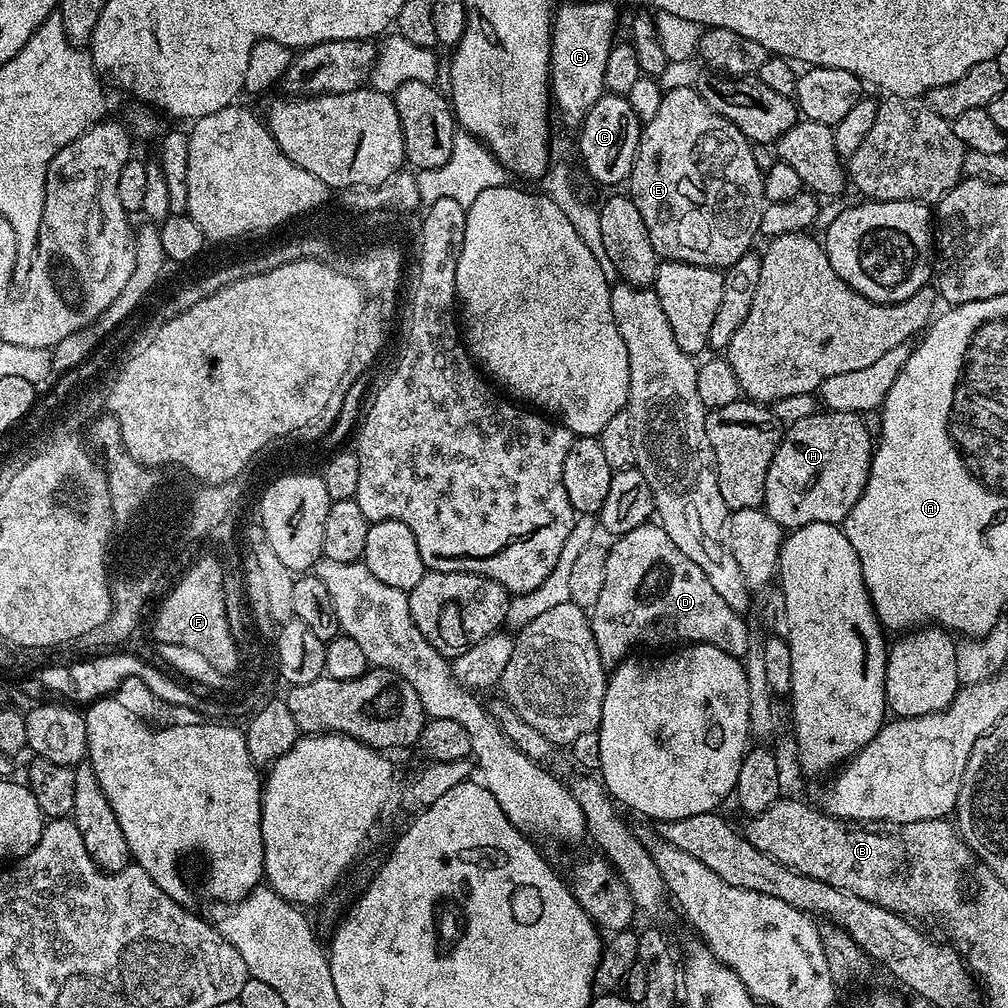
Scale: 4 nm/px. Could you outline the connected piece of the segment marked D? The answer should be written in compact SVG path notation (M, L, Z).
M649 522L638 526L634 530L630 530L625 536L617 536L611 541L608 548L608 557L606 558L606 579L602 585L602 594L598 594L598 602L590 609L590 623L592 633L594 634L594 642L598 646L598 654L602 658L605 666L615 666L622 660L629 659L631 648L636 648L639 644L676 644L672 646L687 646L689 644L709 644L710 646L718 646L718 650L726 650L733 654L743 654L747 646L748 632L750 629L749 622L744 621L745 617L741 613L735 612L730 606L726 606L726 598L722 598L722 594L714 591L714 586L710 586L710 578L706 578L706 574L702 574L702 570L698 570L698 566L694 562L690 562L690 558L686 558L686 554L682 554L682 550L678 550L678 546L674 546L674 542L670 542L670 534L666 534L666 530L661 528L659 523Z

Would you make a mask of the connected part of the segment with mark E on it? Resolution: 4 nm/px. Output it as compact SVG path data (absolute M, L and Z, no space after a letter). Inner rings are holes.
M695 87L672 88L664 92L662 106L658 106L658 114L654 114L654 118L650 118L650 122L643 125L640 145L636 151L636 161L632 167L632 174L626 181L626 188L632 197L634 206L638 206L638 214L642 214L642 222L646 222L646 234L650 234L650 246L654 246L656 255L661 261L673 260L674 262L686 262L694 266L723 270L734 262L738 262L738 258L742 258L742 254L749 252L755 245L752 243L755 242L756 236L761 235L760 223L764 217L766 201L764 199L762 164L760 168L752 151L754 151L753 145L740 133L738 126L734 126L726 118L722 118L722 114L710 110L710 106L706 106L703 98L696 93Z

